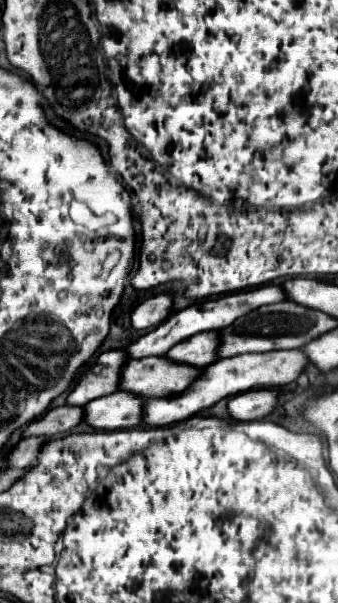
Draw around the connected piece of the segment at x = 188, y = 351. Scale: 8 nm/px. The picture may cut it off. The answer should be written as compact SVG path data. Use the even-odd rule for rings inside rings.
M211 330L211 332L201 332L201 334L195 334L193 338L189 340L183 340L179 344L175 344L165 356L171 358L171 360L177 360L177 362L185 362L185 364L191 364L191 366L197 366L197 368L205 368L209 364L213 364L217 358L217 330Z

